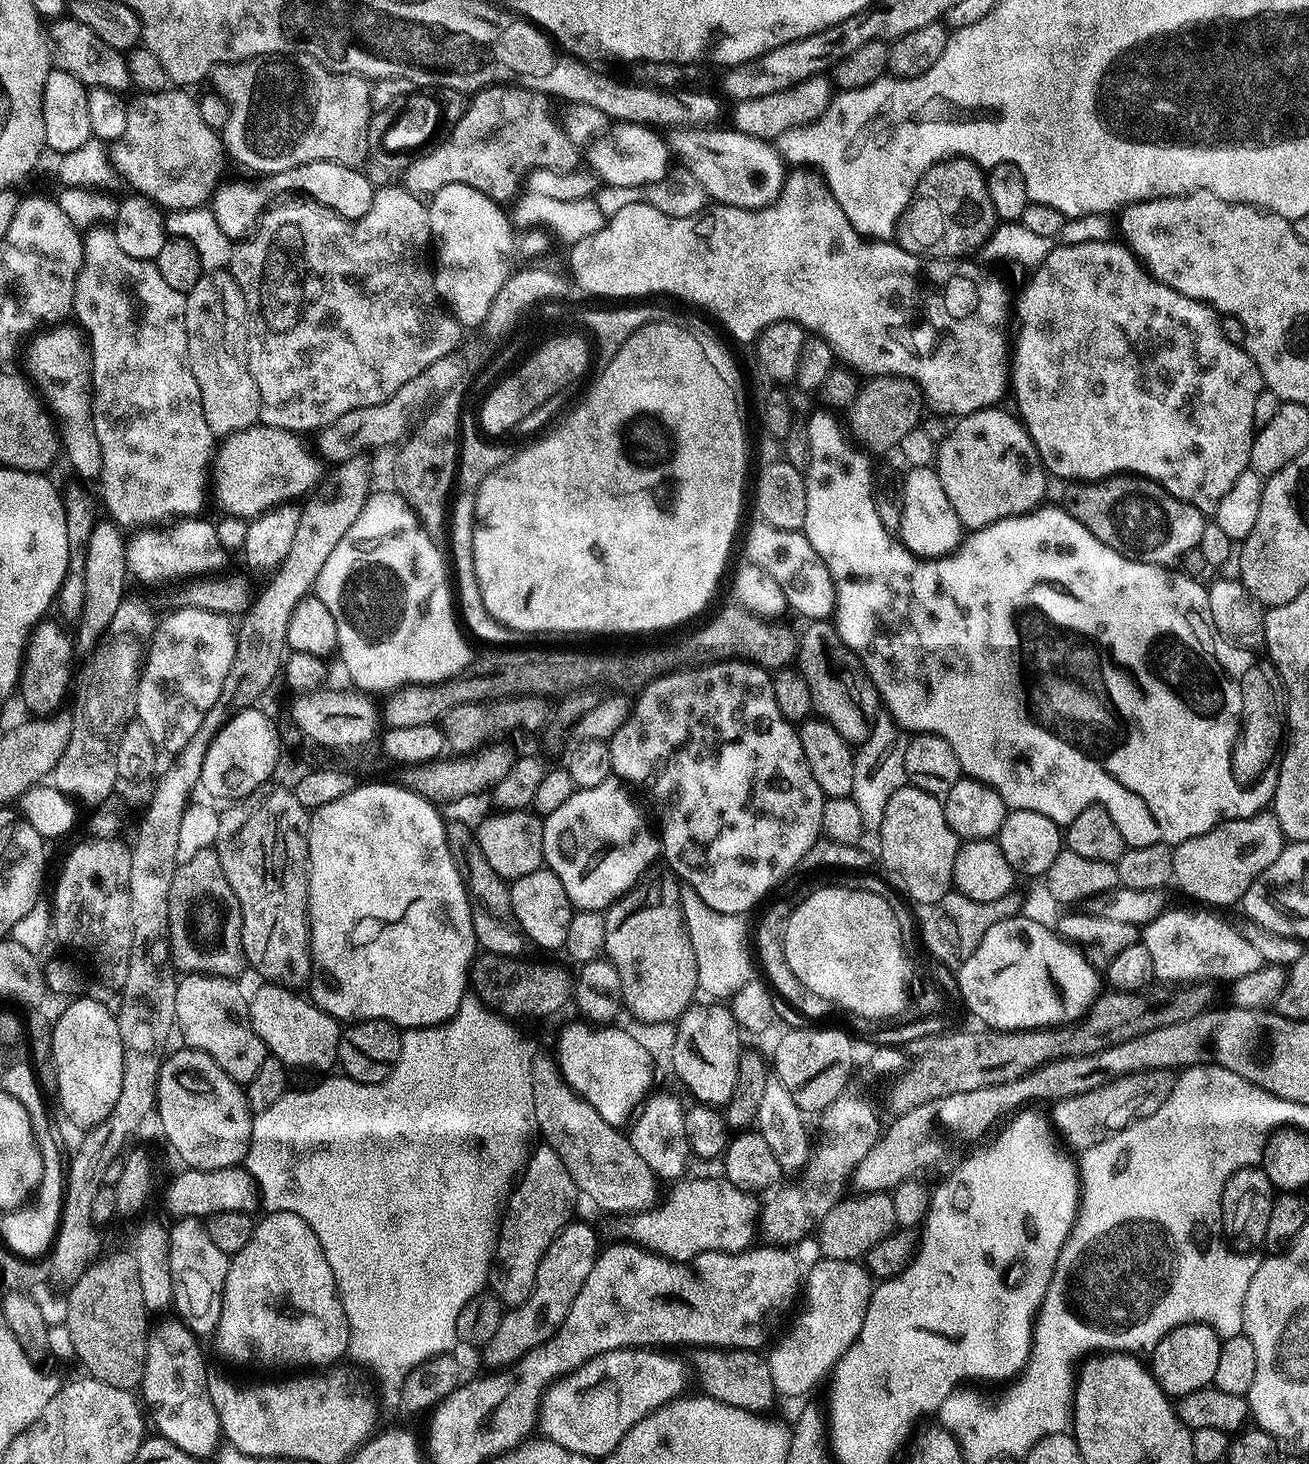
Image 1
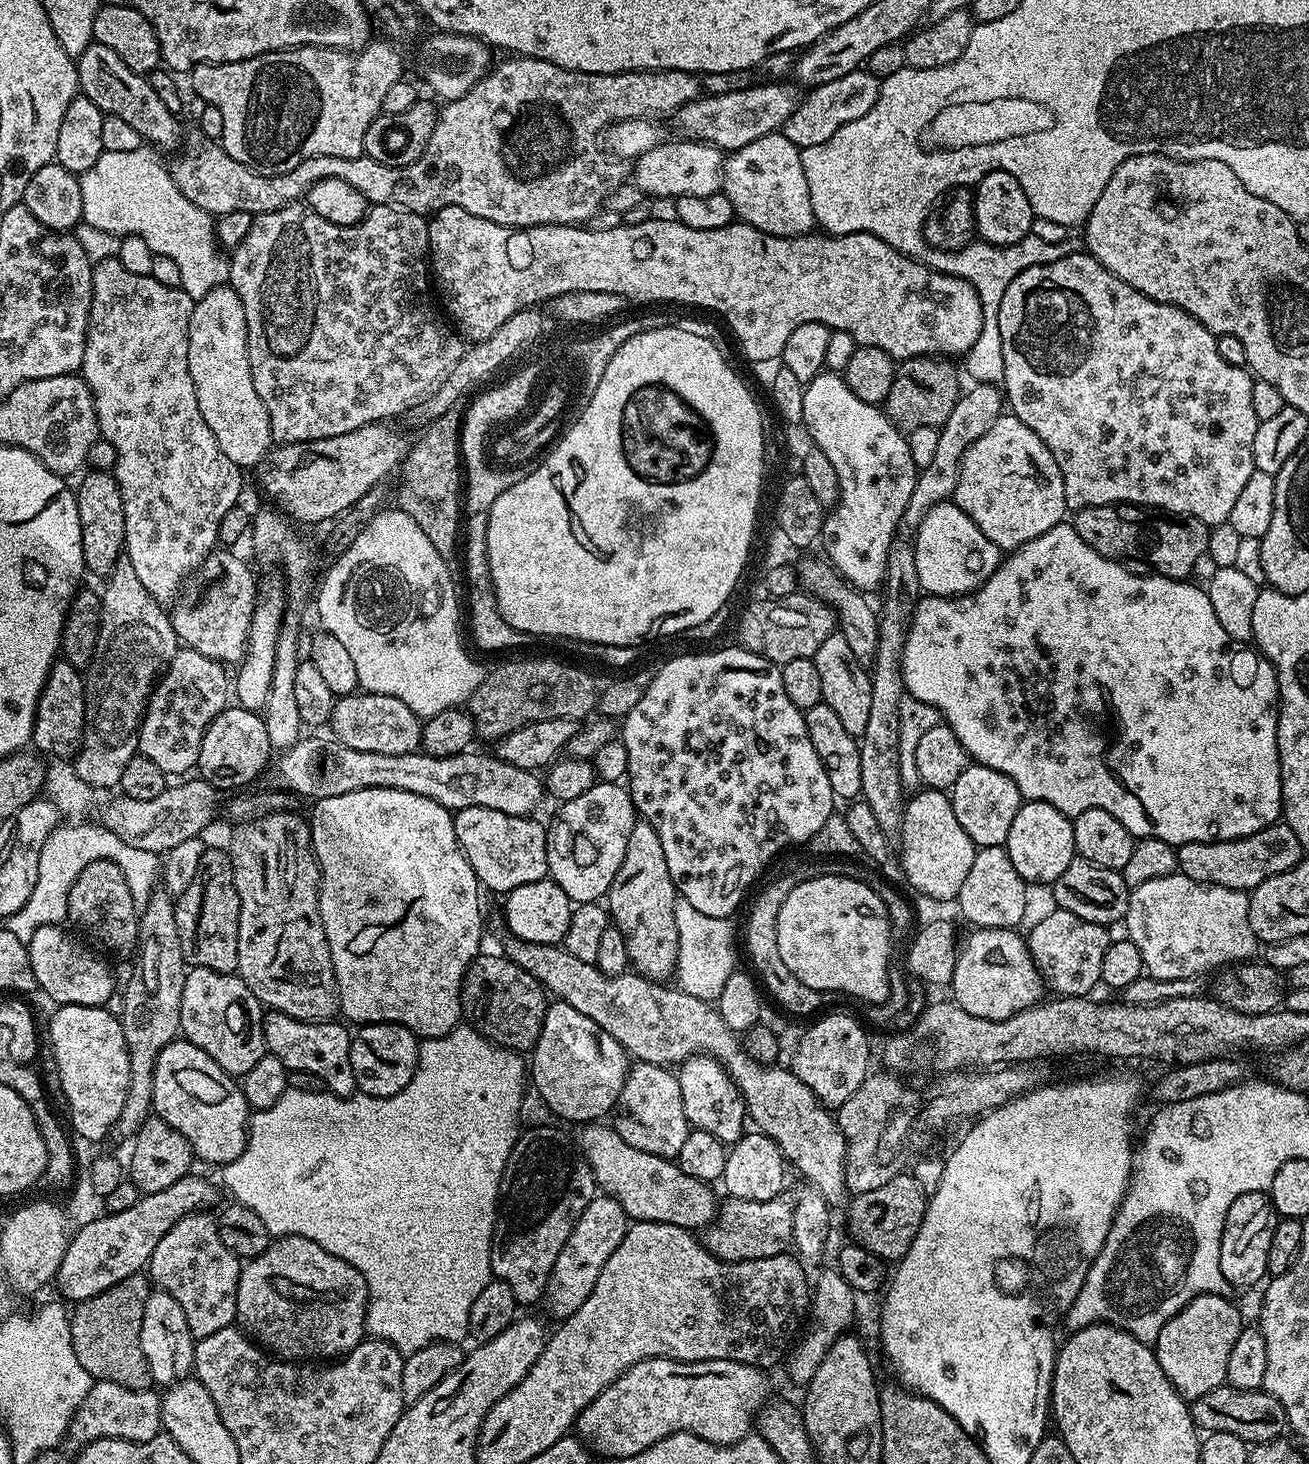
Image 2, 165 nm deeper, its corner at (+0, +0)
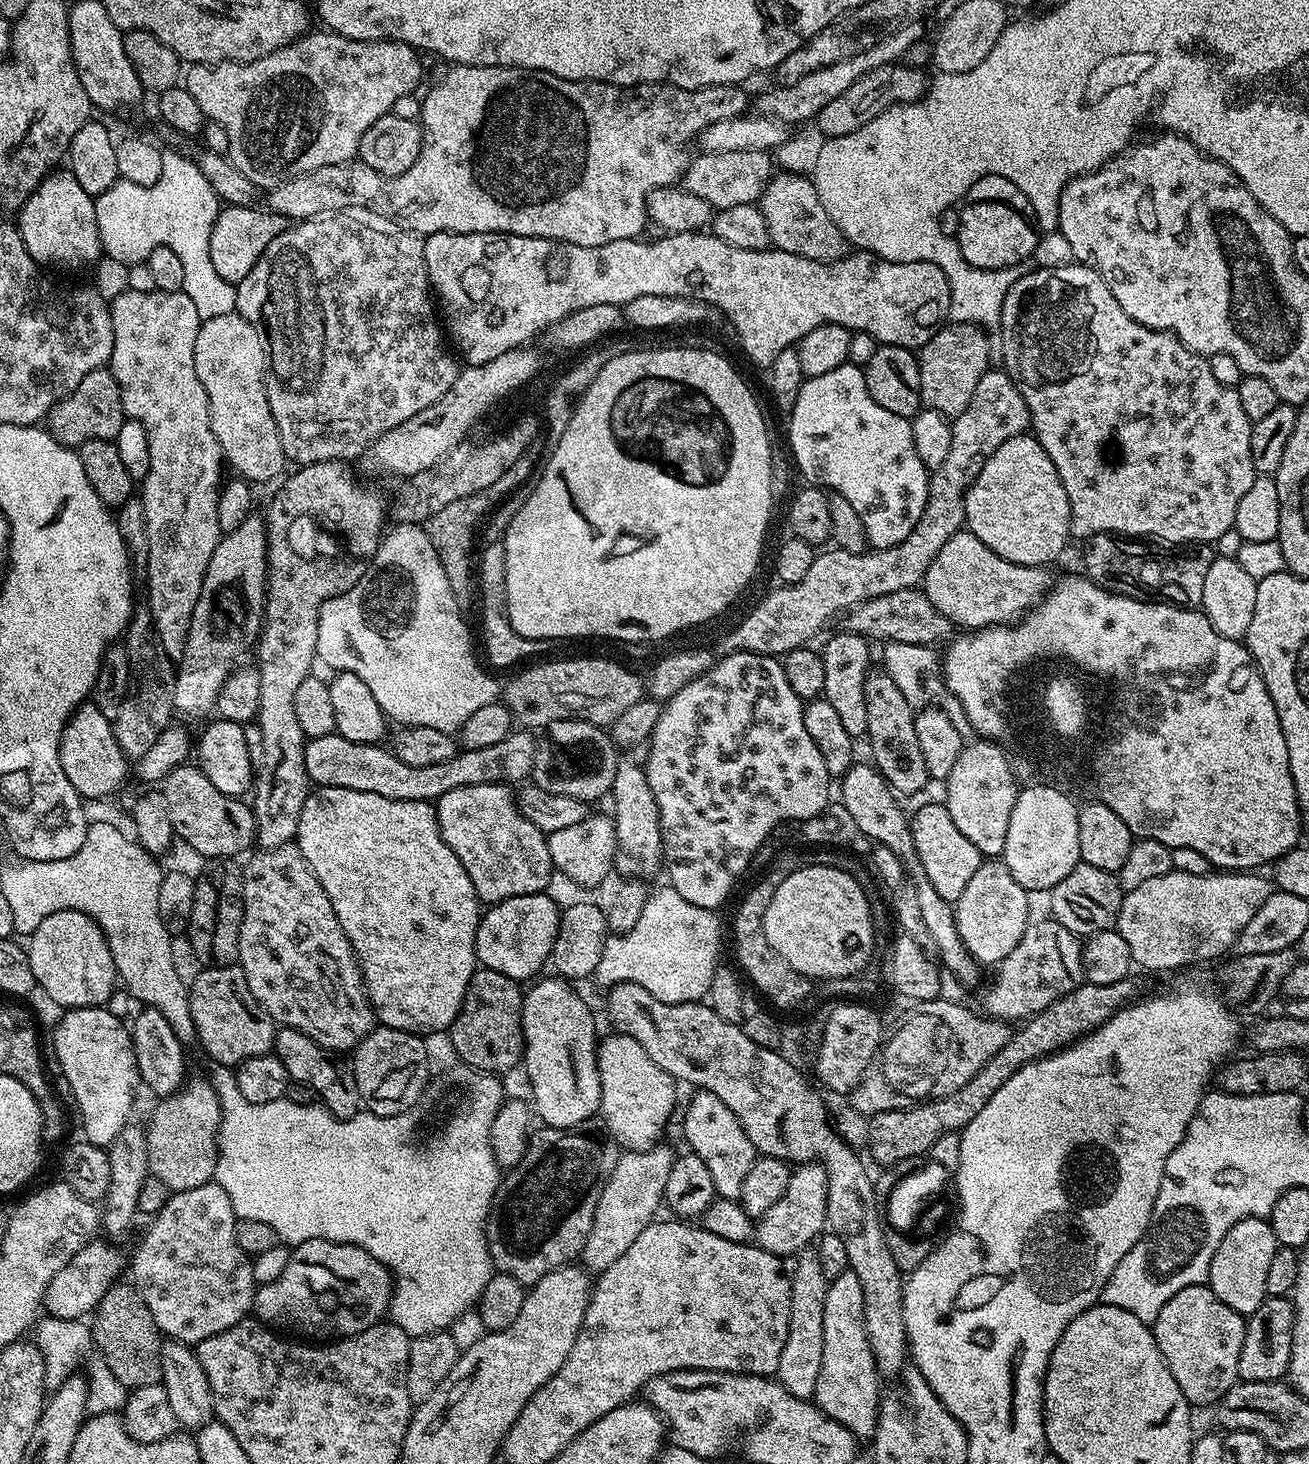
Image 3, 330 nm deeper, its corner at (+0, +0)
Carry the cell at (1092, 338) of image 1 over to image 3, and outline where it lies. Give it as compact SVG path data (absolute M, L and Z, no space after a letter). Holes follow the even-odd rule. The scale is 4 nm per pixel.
M1079 262L1057 268L1036 268L1019 278L1011 286L1002 304L998 337L1004 356L1003 367L1018 386L1022 398L1026 398L1031 431L1042 450L1050 454L1050 462L1054 462L1054 470L1058 470L1058 478L1062 478L1062 486L1066 486L1066 498L1070 498L1070 530L1073 541L1086 542L1092 536L1110 532L1121 538L1151 538L1172 546L1211 545L1222 538L1226 530L1234 528L1234 513L1238 510L1238 502L1244 497L1246 490L1250 490L1258 475L1250 454L1253 421L1246 418L1246 410L1242 410L1242 402L1238 402L1235 388L1222 386L1222 382L1214 378L1208 357L1200 356L1187 348L1171 332L1159 332L1134 322L1134 318L1130 318L1130 314L1126 314L1126 310L1118 306L1118 298L1110 294L1110 286L1106 286L1103 278L1093 268Z

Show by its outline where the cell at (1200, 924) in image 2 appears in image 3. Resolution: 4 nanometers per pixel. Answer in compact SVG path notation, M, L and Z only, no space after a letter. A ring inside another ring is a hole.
M1173 870L1170 874L1162 874L1162 878L1153 878L1138 886L1138 890L1130 890L1124 893L1124 901L1120 907L1120 913L1116 919L1115 931L1122 934L1122 938L1126 938L1127 944L1130 945L1130 954L1132 955L1133 965L1149 968L1152 972L1168 972L1171 968L1184 968L1187 964L1200 964L1203 960L1210 960L1219 952L1224 952L1228 947L1235 945L1240 939L1242 930L1250 922L1250 918L1254 918L1254 914L1258 914L1258 906L1262 906L1262 902L1266 902L1266 898L1270 898L1274 891L1274 885L1267 875L1264 874L1245 874L1240 870L1224 870L1219 874L1182 874Z

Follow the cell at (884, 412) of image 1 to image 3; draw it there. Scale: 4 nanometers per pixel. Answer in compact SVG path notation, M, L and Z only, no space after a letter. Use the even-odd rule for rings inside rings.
M945 323L918 349L922 390L920 402L923 407L938 410L942 415L954 418L970 406L974 389L982 374L990 371L988 359L994 356L990 336L977 324Z

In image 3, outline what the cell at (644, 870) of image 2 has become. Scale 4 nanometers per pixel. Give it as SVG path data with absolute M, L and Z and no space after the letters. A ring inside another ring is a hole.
M620 758L616 762L614 786L610 793L611 815L616 822L616 863L615 871L623 877L651 881L656 871L664 864L664 843L660 829L658 802L654 800L654 790L646 778L643 767L631 758Z

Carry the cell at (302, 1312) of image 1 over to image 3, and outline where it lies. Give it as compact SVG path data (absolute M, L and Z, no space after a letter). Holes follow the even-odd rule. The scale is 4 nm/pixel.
M307 1240L301 1244L295 1245L289 1251L288 1265L286 1270L282 1270L282 1274L278 1274L278 1278L269 1284L259 1285L256 1289L256 1299L254 1301L254 1316L261 1324L271 1326L276 1330L284 1330L280 1328L293 1328L296 1332L305 1332L308 1338L343 1338L346 1336L357 1336L362 1330L366 1330L370 1326L381 1323L385 1319L386 1313L389 1311L392 1302L392 1290L394 1281L388 1267L382 1262L378 1262L378 1258L374 1258L366 1250L362 1250L353 1244L339 1244L338 1242L330 1242L329 1240Z

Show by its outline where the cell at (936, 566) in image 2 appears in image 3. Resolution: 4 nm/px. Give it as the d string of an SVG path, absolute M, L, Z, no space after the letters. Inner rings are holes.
M961 530L938 550L938 558L930 562L922 581L922 590L946 614L946 618L952 621L953 625L964 630L975 630L978 628L990 628L994 624L1011 624L1025 616L1044 599L1050 587L1047 567L1041 566L1031 568L1025 564L1015 564L990 550L986 542L982 542L978 537L967 530Z

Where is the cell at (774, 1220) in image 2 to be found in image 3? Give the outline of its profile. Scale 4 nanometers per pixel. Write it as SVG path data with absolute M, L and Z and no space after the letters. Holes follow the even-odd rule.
M820 1162L802 1164L793 1171L790 1186L786 1186L786 1194L782 1194L782 1198L755 1221L754 1240L762 1250L770 1254L781 1258L792 1258L805 1251L825 1231L827 1223L826 1170Z

